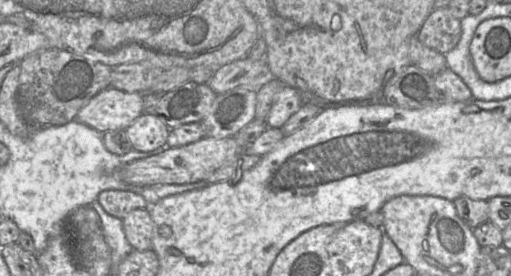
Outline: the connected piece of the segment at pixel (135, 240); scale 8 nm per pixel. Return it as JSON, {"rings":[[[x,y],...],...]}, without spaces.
{"rings":[[[148,207],[133,209],[122,220],[126,239],[133,250],[152,249],[154,221]]]}

